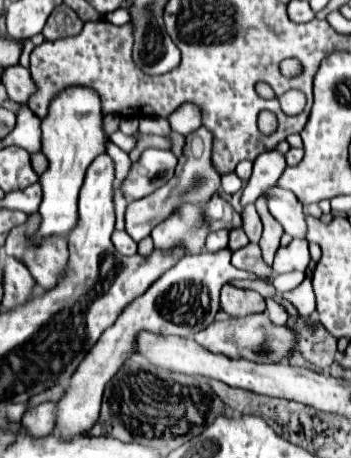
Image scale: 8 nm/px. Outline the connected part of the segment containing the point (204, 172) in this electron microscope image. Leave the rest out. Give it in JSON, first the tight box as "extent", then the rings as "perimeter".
{"extent":[125,127,221,241],"perimeter":[[[203,127],[189,133],[185,137],[183,155],[179,157],[173,179],[167,185],[163,185],[159,191],[151,193],[149,197],[143,197],[143,199],[129,203],[129,207],[125,211],[125,231],[135,241],[141,241],[143,237],[147,237],[151,233],[151,229],[155,225],[159,225],[163,219],[167,219],[173,211],[177,211],[179,205],[183,205],[183,203],[201,205],[201,203],[209,201],[209,197],[213,197],[213,193],[217,193],[221,189],[221,177],[211,165],[211,139],[213,139],[211,133]]]}

